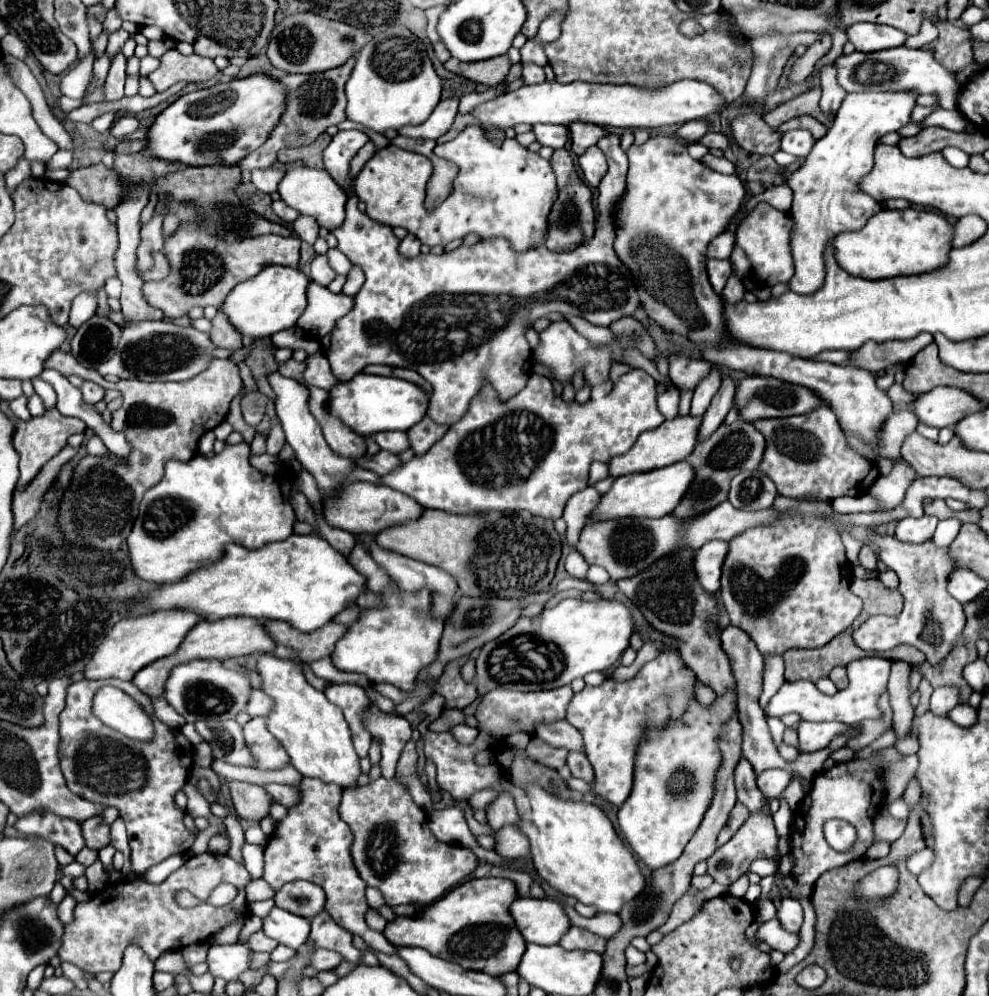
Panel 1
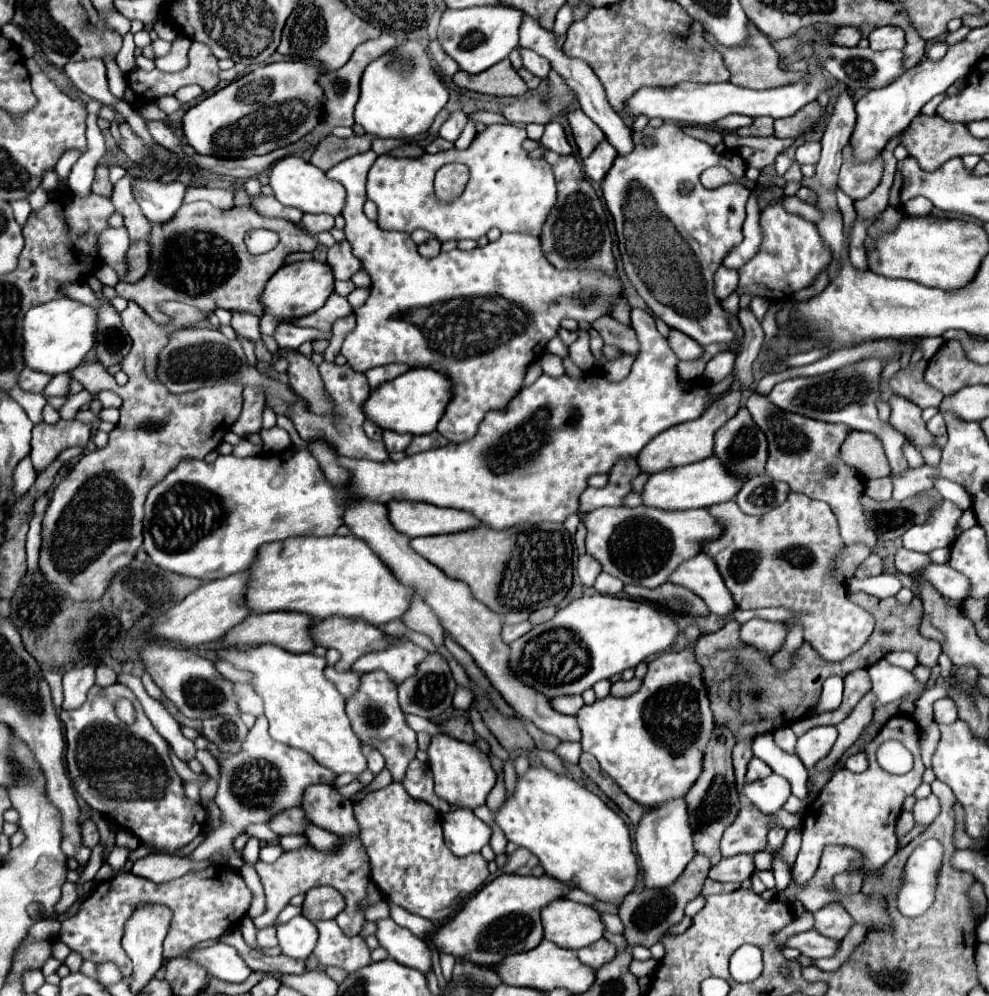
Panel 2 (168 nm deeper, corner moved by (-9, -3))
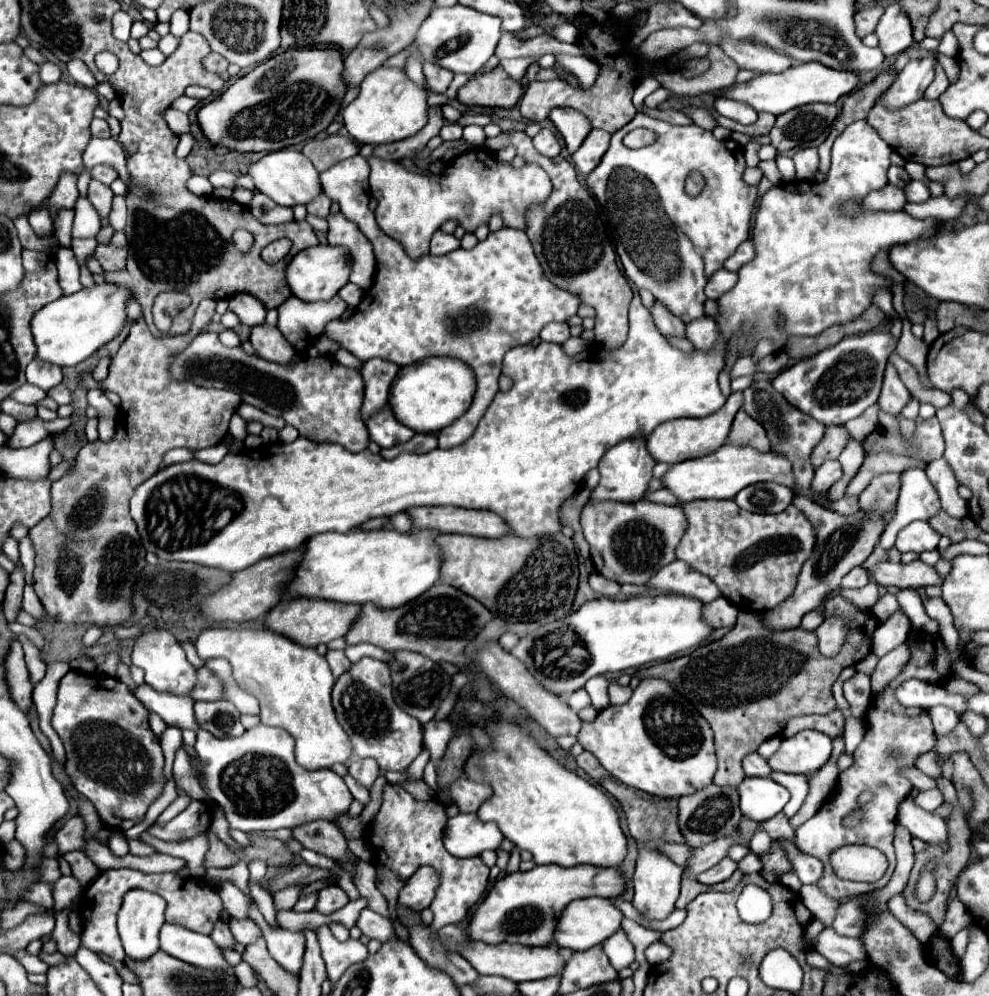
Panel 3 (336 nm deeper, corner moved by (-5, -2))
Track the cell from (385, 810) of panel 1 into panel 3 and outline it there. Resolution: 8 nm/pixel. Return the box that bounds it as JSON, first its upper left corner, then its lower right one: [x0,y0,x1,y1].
[369,784,489,932]

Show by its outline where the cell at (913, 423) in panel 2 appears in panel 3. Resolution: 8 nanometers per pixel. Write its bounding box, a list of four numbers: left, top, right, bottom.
[879,364,909,416]

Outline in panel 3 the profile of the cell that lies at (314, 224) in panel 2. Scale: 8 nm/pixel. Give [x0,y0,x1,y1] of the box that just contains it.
[307,192,331,218]

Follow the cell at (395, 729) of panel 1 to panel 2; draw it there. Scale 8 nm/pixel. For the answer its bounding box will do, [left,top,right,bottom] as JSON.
[347,671,417,783]

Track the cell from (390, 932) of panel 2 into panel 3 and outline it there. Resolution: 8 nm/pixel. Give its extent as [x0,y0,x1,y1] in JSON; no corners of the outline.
[357,908,395,942]

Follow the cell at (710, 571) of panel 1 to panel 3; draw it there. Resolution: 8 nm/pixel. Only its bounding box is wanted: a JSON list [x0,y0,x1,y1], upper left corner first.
[647,560,721,602]

